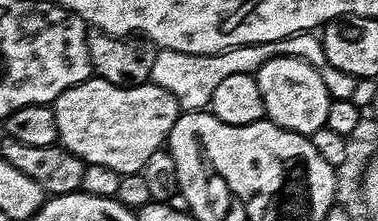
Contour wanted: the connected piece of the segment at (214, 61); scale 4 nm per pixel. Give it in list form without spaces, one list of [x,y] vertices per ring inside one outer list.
[[[311,31],[294,33],[292,37],[260,45],[238,45],[235,49],[226,49],[224,53],[186,53],[160,48],[153,59],[150,84],[169,91],[169,95],[177,99],[180,110],[203,111],[210,106],[213,91],[221,84],[221,79],[242,73],[253,75],[270,57],[296,57],[309,63],[309,67],[313,67],[313,71],[321,75],[321,83],[325,83],[327,93],[336,101],[349,101],[356,96],[354,93],[357,78],[329,63],[323,50],[322,40]]]

